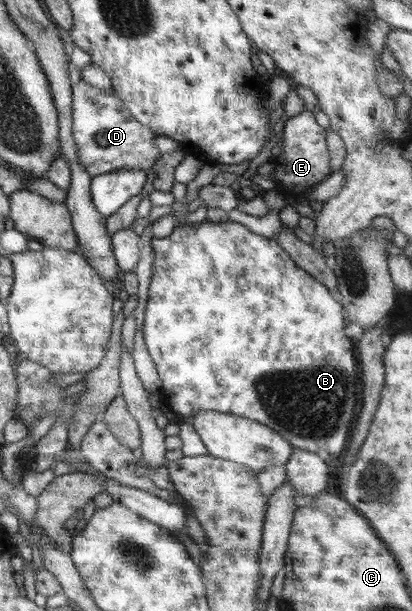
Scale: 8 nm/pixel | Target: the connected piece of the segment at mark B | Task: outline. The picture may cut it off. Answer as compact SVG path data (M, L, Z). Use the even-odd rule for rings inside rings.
M209 220L199 225L187 225L187 227L175 227L169 237L151 237L153 246L153 273L151 273L150 287L146 307L144 308L143 338L155 363L157 373L161 378L161 389L157 400L186 420L193 419L201 411L221 411L239 415L244 419L254 420L256 423L273 428L279 435L284 436L297 449L324 453L330 458L337 459L349 446L349 431L354 429L355 405L359 401L361 385L353 385L359 381L357 371L357 357L355 347L349 337L345 337L345 317L343 317L342 303L335 301L333 293L320 283L310 272L303 270L294 262L294 258L275 240L270 240L251 232L246 226L232 220L217 223Z

